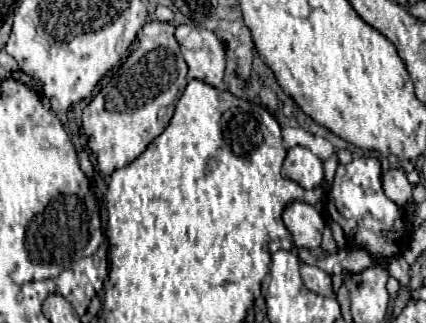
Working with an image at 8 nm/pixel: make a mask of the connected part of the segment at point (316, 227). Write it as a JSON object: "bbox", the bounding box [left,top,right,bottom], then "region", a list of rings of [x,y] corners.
{"bbox":[283,202,325,250],"region":[[[293,202],[283,212],[283,222],[293,236],[295,246],[315,250],[321,246],[321,232],[325,222],[321,214],[305,202]]]}

